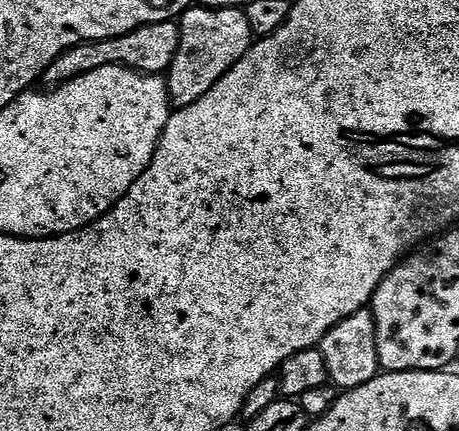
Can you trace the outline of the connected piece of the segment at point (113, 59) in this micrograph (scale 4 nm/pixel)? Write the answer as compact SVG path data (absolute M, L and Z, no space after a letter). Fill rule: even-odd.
M177 20L164 23L152 23L140 27L122 37L114 37L110 41L88 41L84 45L77 45L74 49L67 49L61 53L44 74L47 86L62 85L65 81L76 79L88 71L96 71L100 67L122 65L126 69L134 69L140 74L153 73L162 75L169 70L172 59L176 59L176 51L180 47L181 24Z

